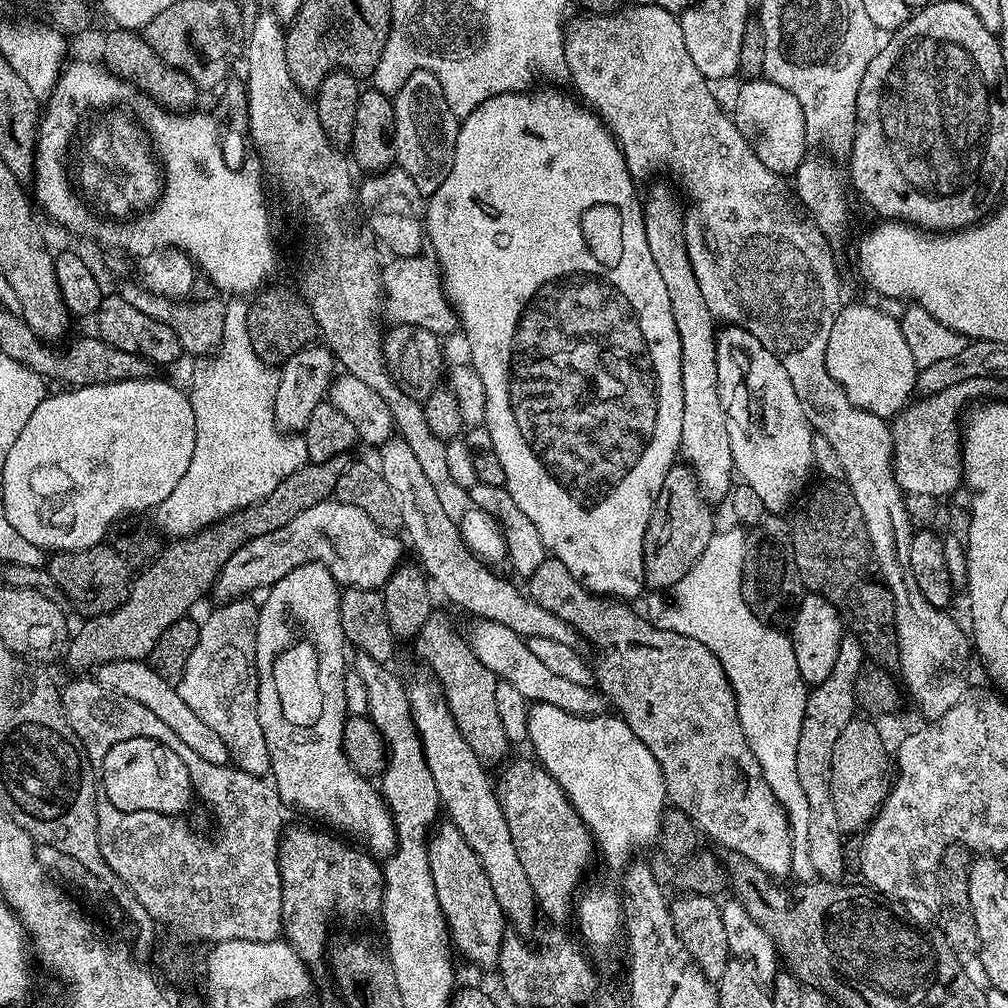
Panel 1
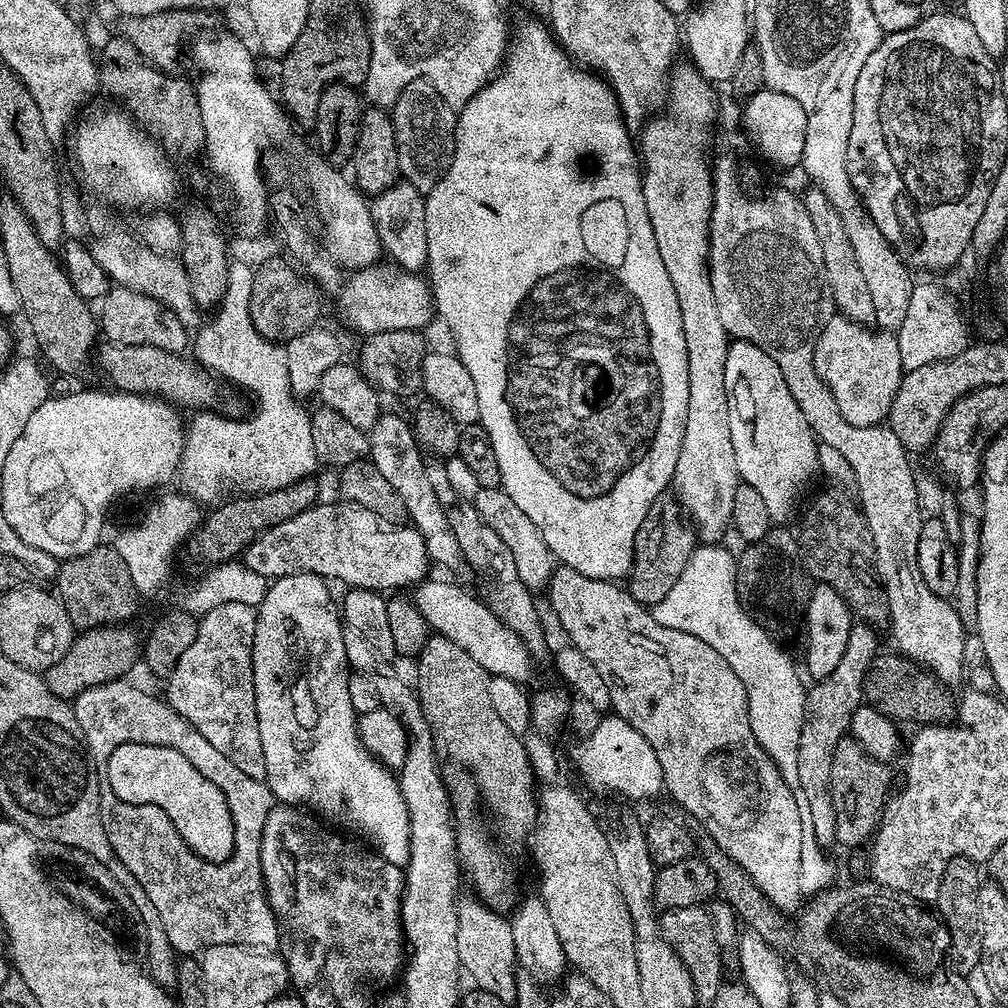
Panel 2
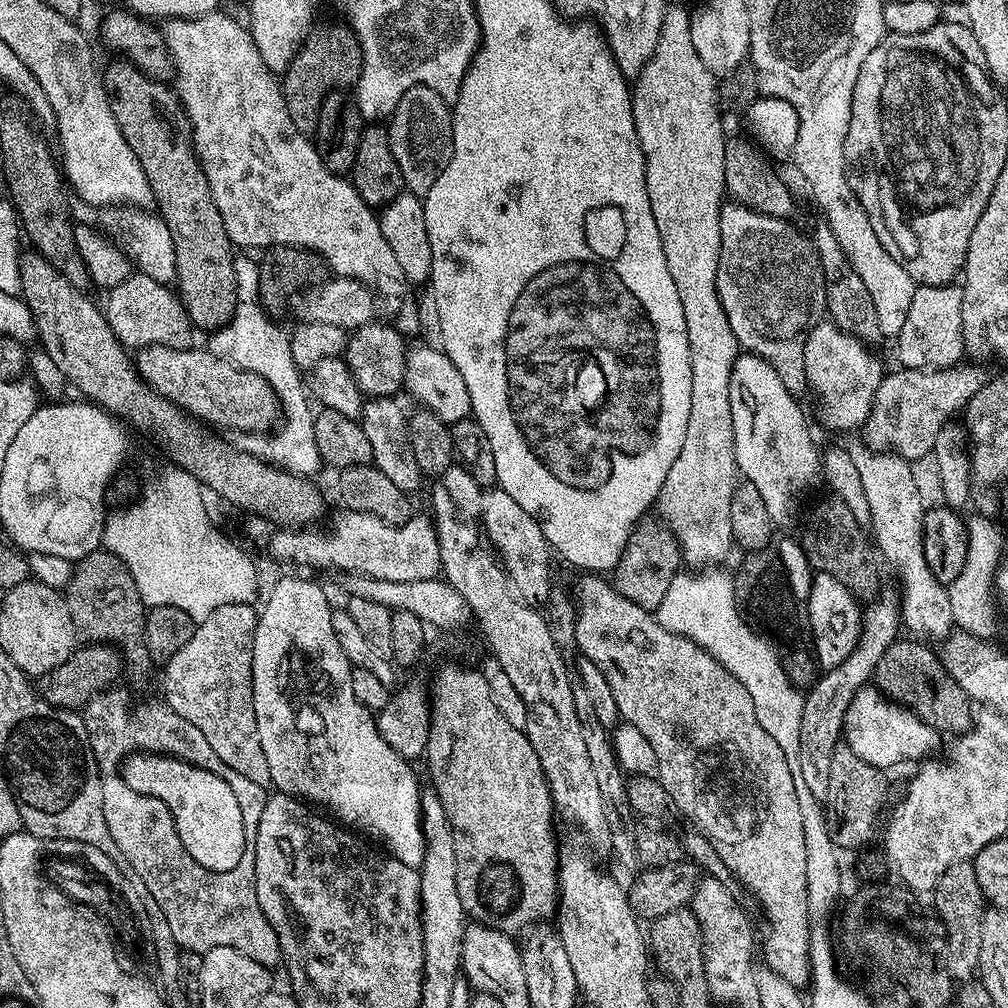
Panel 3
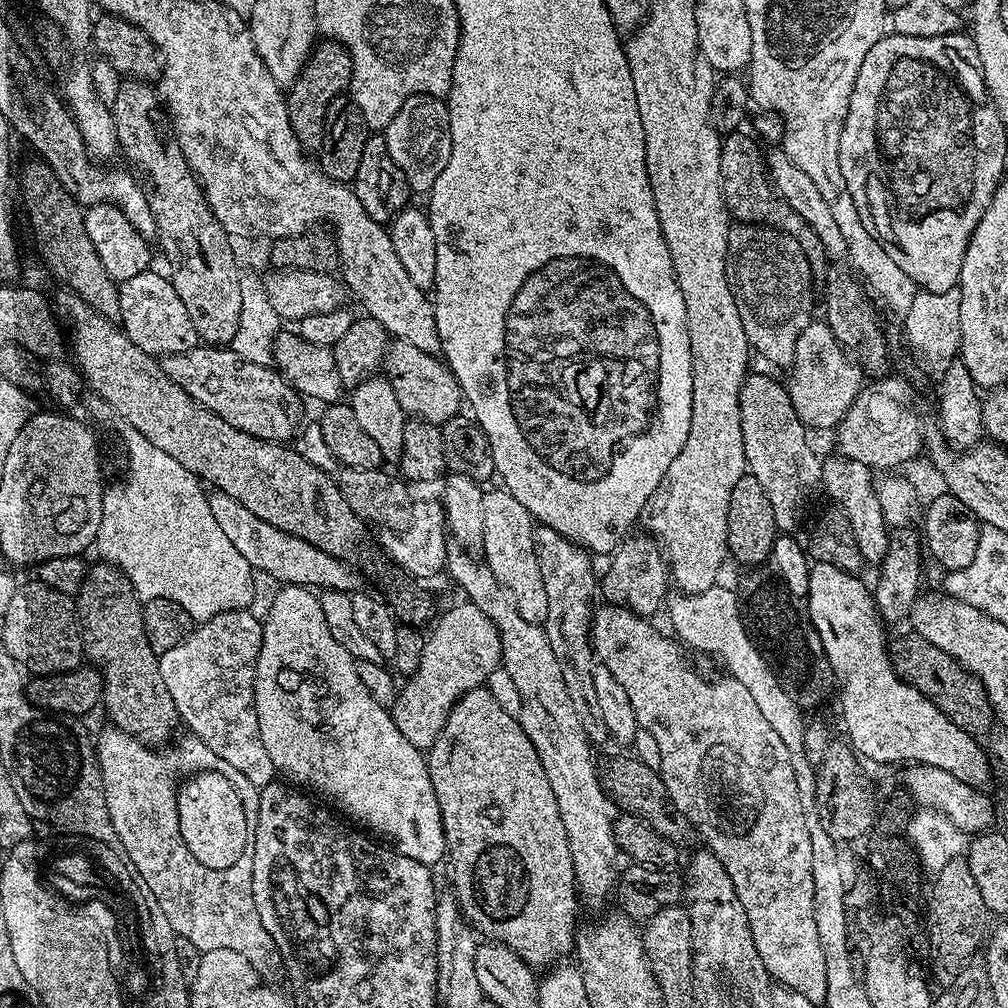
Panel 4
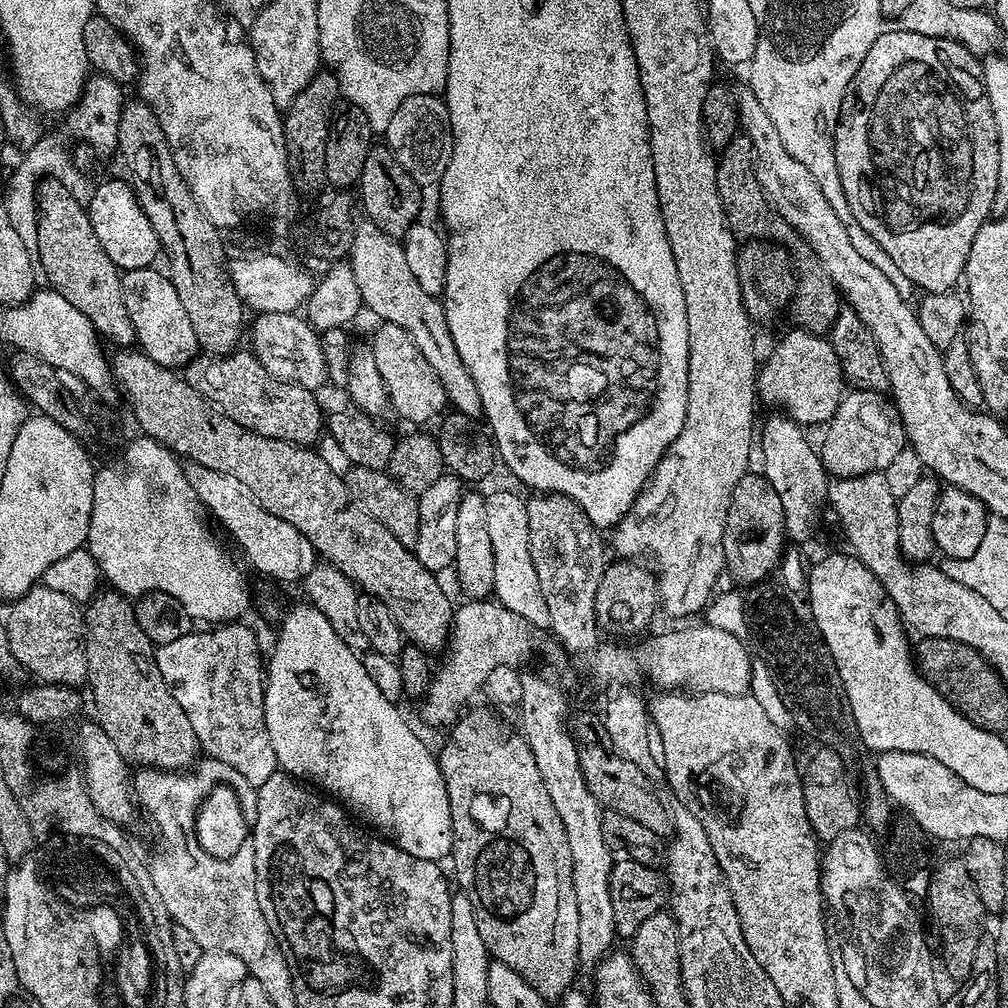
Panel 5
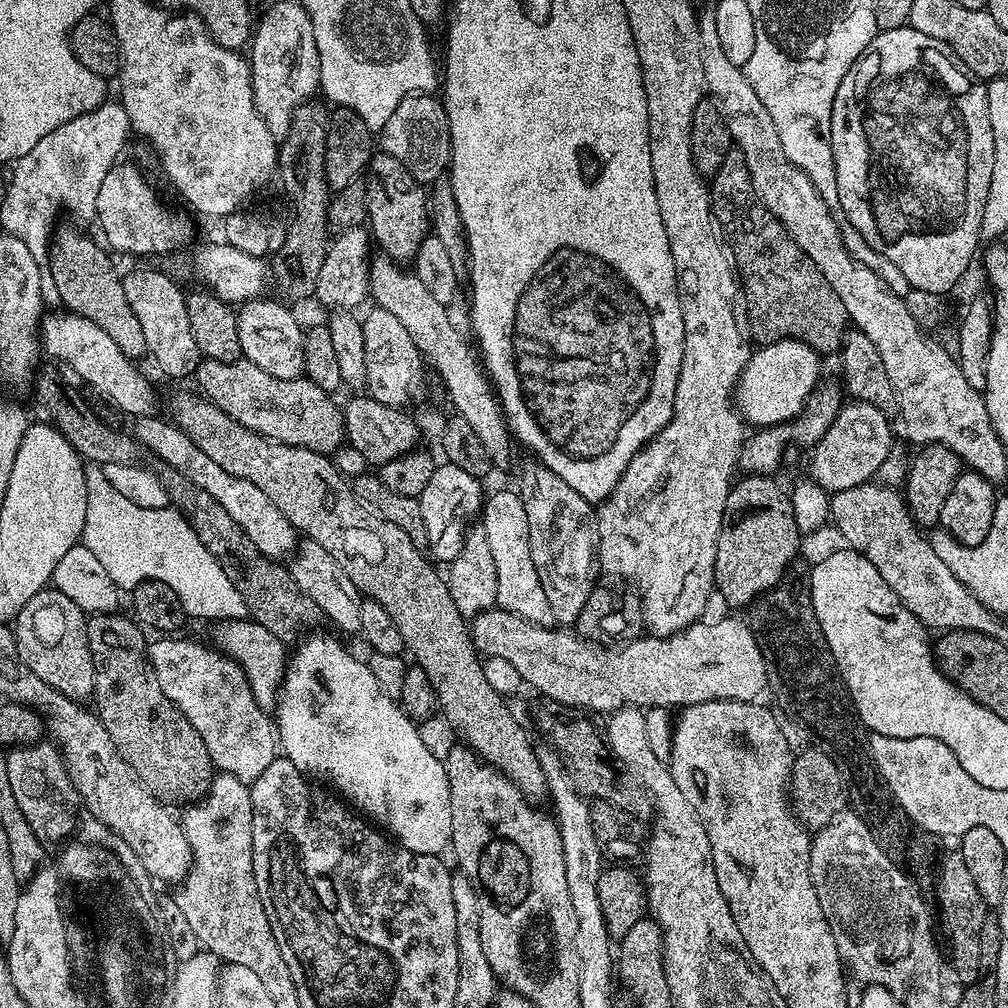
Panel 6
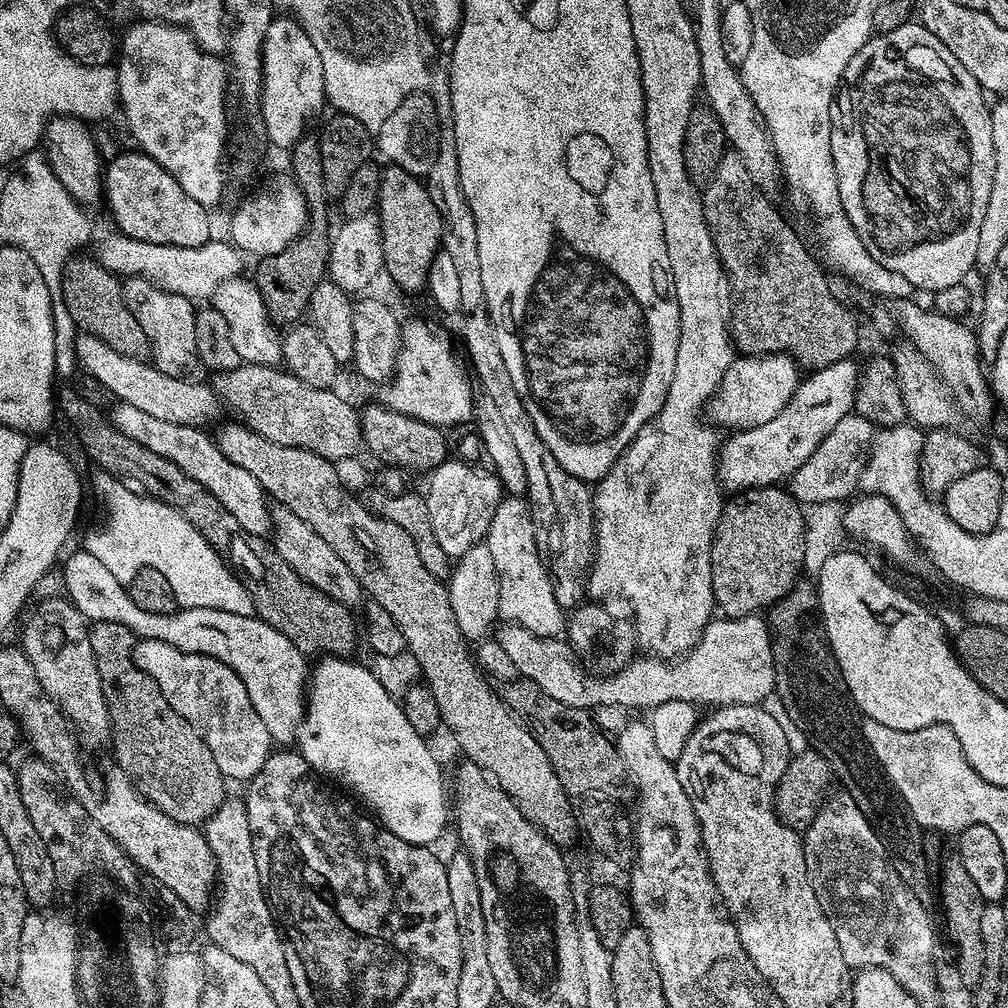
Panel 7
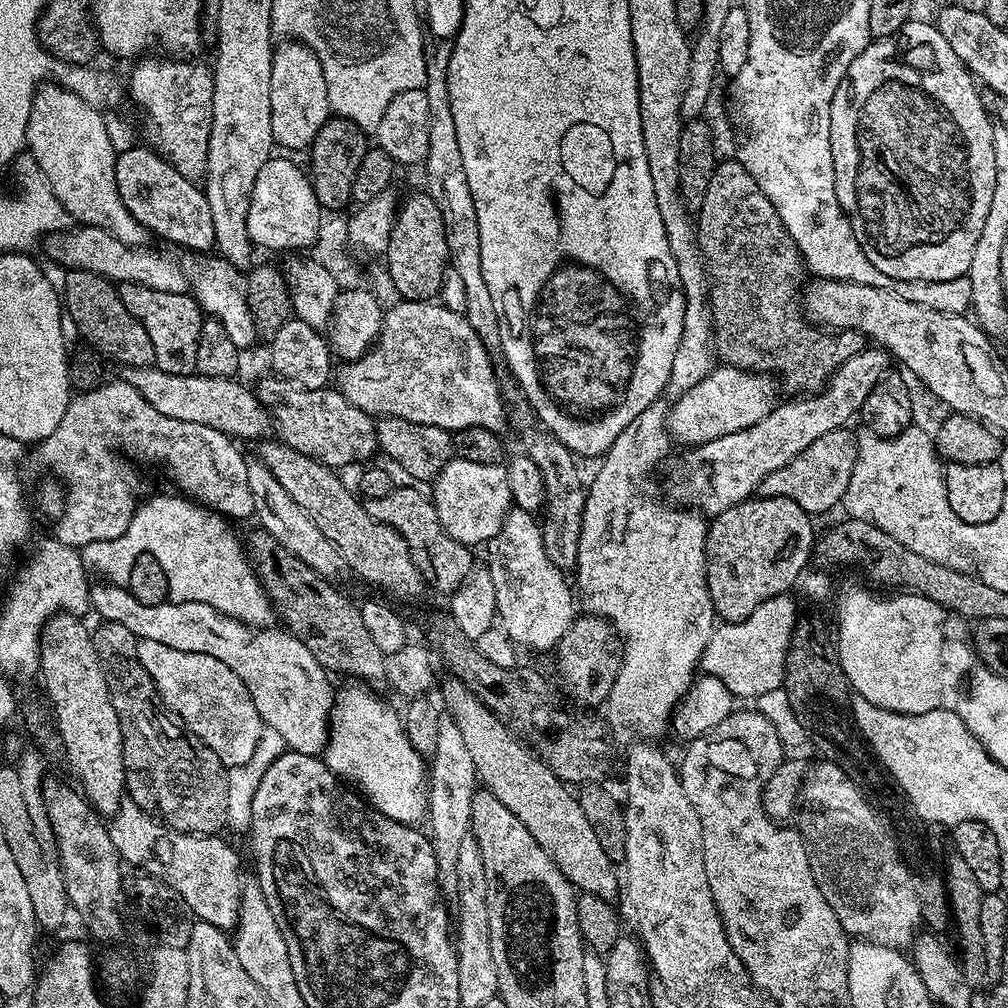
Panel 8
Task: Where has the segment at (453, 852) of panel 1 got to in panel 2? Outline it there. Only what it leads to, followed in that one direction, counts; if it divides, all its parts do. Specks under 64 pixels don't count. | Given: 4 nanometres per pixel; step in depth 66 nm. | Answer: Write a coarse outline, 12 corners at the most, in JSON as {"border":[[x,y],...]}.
{"border":[[461,899],[458,958],[472,984],[516,1003],[512,925]]}

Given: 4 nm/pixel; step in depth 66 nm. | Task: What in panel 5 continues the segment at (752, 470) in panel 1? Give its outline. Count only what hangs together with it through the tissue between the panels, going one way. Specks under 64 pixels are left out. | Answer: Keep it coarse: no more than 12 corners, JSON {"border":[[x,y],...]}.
{"border":[[772,414],[758,432],[789,541],[808,540],[830,477],[805,429]]}

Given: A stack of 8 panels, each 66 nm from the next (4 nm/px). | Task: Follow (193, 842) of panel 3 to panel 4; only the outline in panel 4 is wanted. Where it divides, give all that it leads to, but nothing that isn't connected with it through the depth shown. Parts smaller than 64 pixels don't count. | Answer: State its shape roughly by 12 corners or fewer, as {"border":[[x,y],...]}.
{"border":[[222,774],[179,785],[182,838],[221,872],[250,839],[246,810]]}

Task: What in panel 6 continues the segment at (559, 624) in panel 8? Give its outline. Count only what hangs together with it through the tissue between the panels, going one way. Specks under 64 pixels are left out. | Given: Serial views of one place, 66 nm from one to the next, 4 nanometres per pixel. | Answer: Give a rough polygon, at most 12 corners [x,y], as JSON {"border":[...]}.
{"border":[[519,491],[491,493],[482,525],[497,605],[544,628],[556,619],[530,558]]}

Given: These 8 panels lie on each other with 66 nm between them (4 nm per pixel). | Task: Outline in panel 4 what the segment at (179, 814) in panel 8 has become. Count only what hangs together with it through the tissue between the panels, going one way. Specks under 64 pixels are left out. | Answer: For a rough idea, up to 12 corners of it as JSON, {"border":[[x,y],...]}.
{"border":[[113,564],[74,603],[109,721],[141,744],[178,728],[142,601]]}

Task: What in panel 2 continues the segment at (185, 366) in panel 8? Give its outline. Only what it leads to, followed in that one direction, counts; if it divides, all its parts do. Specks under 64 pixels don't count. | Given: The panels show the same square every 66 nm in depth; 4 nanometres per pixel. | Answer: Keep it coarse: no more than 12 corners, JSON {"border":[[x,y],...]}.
{"border":[[109,287],[98,328],[109,344],[190,344],[177,314],[146,293]]}

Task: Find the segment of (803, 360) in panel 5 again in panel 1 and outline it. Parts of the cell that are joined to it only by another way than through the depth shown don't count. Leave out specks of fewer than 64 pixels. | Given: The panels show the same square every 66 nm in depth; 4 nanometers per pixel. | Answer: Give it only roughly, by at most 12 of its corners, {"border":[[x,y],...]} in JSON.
{"border":[[845,303],[826,370],[852,405],[905,408],[918,369],[900,320]]}

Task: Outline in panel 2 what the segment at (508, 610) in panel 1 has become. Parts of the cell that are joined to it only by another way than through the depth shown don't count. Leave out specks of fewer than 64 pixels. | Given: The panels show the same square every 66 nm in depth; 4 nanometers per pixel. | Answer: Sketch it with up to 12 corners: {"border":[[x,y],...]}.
{"border":[[381,415],[370,463],[398,490],[428,559],[461,567],[413,425]]}

